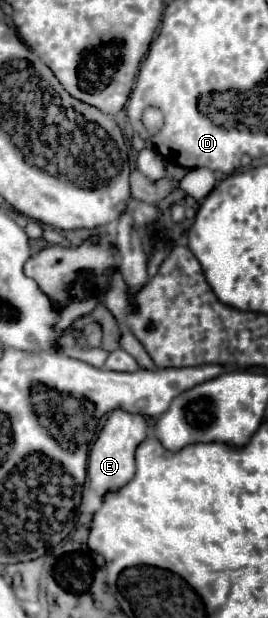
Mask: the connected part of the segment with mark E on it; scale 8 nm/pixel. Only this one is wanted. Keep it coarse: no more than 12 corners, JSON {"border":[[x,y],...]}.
{"border":[[113,409],[91,445],[87,477],[103,497],[135,475],[143,415]]}

